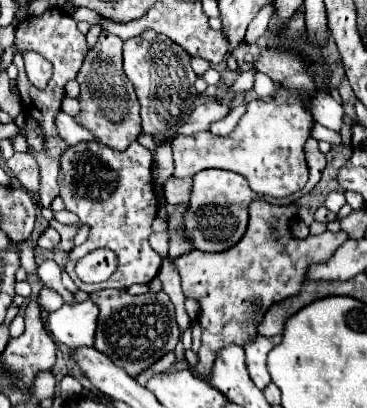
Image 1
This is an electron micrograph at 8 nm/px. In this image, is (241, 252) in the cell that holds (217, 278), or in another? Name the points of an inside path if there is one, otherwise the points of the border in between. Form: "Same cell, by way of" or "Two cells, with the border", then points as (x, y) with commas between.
Same cell, by way of (232, 262)

